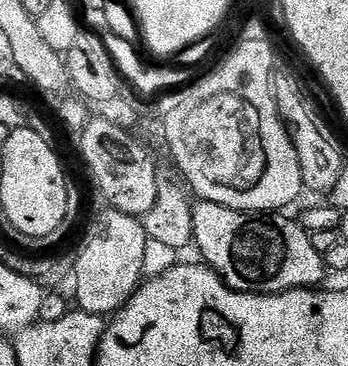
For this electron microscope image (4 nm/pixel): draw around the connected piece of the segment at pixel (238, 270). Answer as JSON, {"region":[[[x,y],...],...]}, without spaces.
{"region":[[[197,202],[192,208],[194,247],[200,250],[199,258],[220,274],[233,291],[249,291],[252,295],[277,295],[299,287],[319,288],[326,276],[323,254],[314,249],[309,232],[295,218],[287,219],[284,213],[267,211],[239,211],[226,205]]]}

